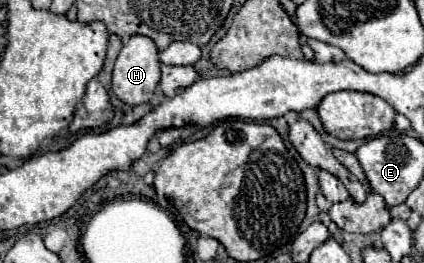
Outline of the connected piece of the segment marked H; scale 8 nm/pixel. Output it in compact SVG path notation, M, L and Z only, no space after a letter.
M131 35L123 43L123 49L119 51L119 57L113 67L113 93L127 105L141 105L141 103L151 101L161 77L159 67L161 67L159 49L155 41L145 35Z

